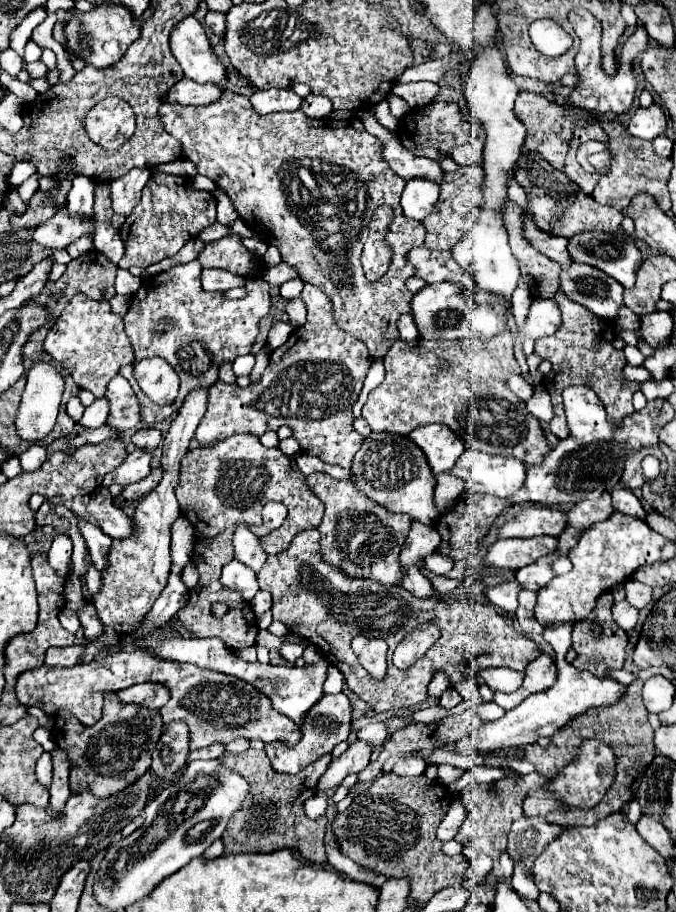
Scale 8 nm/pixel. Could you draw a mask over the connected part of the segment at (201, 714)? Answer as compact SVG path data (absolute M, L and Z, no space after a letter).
M122 649L118 653L110 653L104 657L94 659L92 663L86 665L74 665L68 669L60 669L60 667L36 667L30 671L24 671L18 675L16 679L16 697L22 705L36 705L46 713L58 713L60 709L68 709L82 725L90 727L94 725L102 716L102 691L118 691L128 688L137 683L144 681L162 681L162 685L166 685L172 693L170 701L160 709L162 717L164 717L164 725L168 725L170 721L184 721L190 727L190 749L200 749L200 747L210 747L214 743L230 743L238 737L244 739L260 739L264 743L272 743L272 741L280 741L284 745L294 747L298 743L298 737L302 737L300 729L294 725L294 721L290 721L286 715L278 713L272 707L272 701L260 693L254 685L232 677L232 675L222 675L216 671L208 671L208 669L198 669L196 665L190 663L174 663L174 661L162 661L150 653L146 653L144 649Z

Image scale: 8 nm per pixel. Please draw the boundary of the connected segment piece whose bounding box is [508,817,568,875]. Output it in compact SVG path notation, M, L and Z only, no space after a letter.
M522 817L512 823L510 835L508 835L508 855L514 863L524 865L528 875L532 873L534 861L538 853L544 851L544 847L568 827L548 823L542 817Z

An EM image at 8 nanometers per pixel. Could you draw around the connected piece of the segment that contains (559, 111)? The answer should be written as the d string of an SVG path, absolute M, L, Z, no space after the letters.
M520 89L514 111L516 111L518 119L526 125L524 155L538 155L538 157L546 159L554 169L562 171L574 125L582 125L582 127L588 125L588 117L582 117L582 113L574 113L574 109L566 109L566 105L556 107L554 101L548 101L544 95L532 93L526 89Z

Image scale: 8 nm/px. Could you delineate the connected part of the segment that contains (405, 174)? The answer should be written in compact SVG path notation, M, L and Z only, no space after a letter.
M370 109L370 115L362 121L366 131L376 135L378 139L382 139L384 145L384 159L388 161L388 165L392 167L394 173L398 173L402 179L414 179L414 177L422 177L434 183L442 183L444 171L440 169L440 165L436 161L424 159L424 157L416 157L410 151L402 149L402 143L396 135L392 135L388 129L384 129L378 119L374 117L374 109Z

